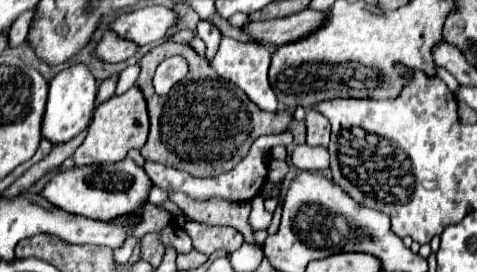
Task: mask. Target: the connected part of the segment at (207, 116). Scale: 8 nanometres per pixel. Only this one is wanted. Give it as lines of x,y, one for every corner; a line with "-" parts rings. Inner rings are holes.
165,41
157,47
153,47
149,53
143,55
139,61
141,73
135,81
135,85
141,89
147,109
149,109
149,139
145,147
141,149
141,155
149,161
157,161
163,165
177,167
181,171
187,171
195,177
211,177
231,171
243,155
247,155
251,143
261,135
275,135
283,133
293,119
289,113
277,111
277,113
265,113
251,103
243,91
239,91
233,83
227,83
215,75
207,59
197,55
189,45
185,43
173,43
-
181,55
189,63
187,77
171,89
169,95
159,99
151,87
151,75
155,73
157,65
171,57

